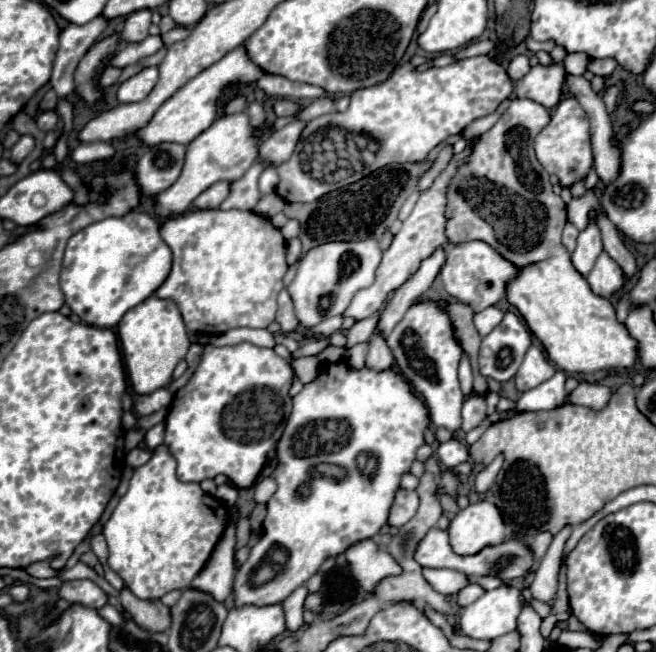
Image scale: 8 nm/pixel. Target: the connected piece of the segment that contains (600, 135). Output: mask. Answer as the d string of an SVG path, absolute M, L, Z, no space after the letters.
M565 73L565 87L573 93L573 97L581 103L587 111L591 121L591 143L593 143L593 157L595 169L601 181L607 185L619 173L619 147L613 145L613 125L605 111L601 97L591 89L591 83L583 75Z

